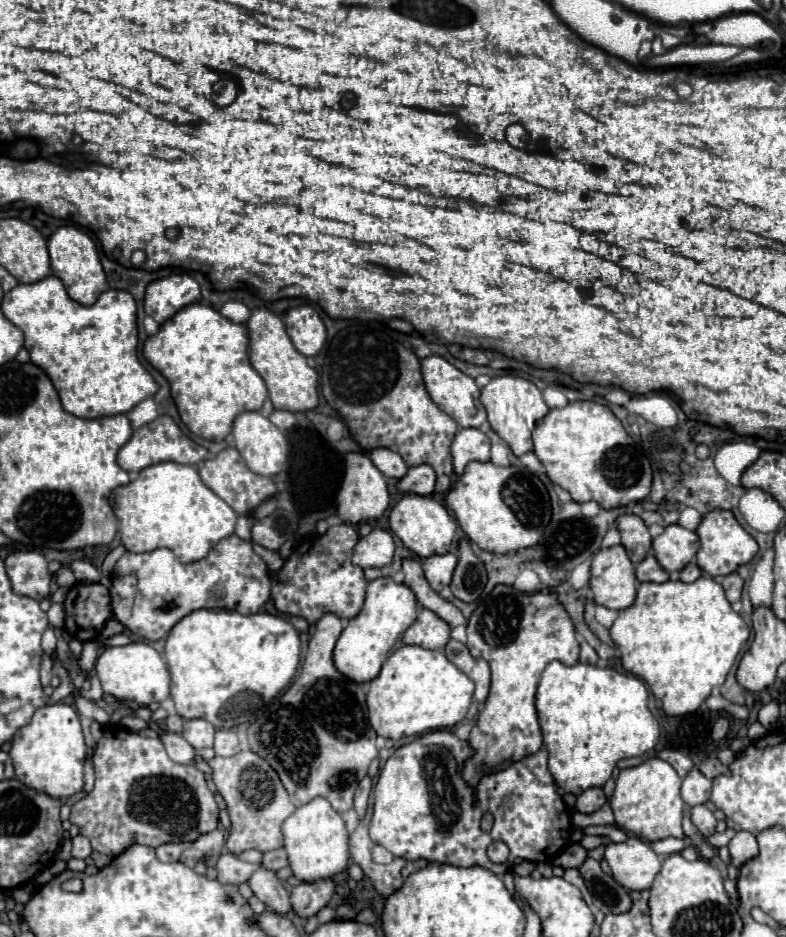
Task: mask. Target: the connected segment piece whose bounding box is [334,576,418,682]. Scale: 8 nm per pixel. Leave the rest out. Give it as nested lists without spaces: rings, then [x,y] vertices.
[[[378,578],[368,584],[364,608],[356,618],[352,618],[342,630],[336,648],[334,664],[336,668],[358,682],[370,682],[378,676],[382,662],[388,658],[390,648],[400,638],[400,634],[418,618],[418,600],[416,594],[406,586],[388,578]]]

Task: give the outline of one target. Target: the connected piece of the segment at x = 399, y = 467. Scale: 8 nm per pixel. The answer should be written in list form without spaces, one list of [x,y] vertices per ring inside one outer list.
[[[376,448],[374,452],[370,452],[370,458],[374,460],[374,466],[386,474],[388,478],[404,478],[406,472],[408,472],[408,466],[406,462],[402,460],[402,456],[398,456],[396,452],[388,450],[388,448]]]

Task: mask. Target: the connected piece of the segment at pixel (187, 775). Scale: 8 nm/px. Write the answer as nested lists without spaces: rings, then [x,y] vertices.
[[[130,732],[130,742],[100,740],[92,754],[92,764],[96,772],[94,790],[72,806],[70,822],[80,828],[80,834],[90,840],[94,850],[114,858],[132,844],[156,848],[166,842],[194,842],[198,836],[218,828],[218,804],[208,788],[206,776],[194,766],[172,762],[162,740],[146,738],[136,732]]]

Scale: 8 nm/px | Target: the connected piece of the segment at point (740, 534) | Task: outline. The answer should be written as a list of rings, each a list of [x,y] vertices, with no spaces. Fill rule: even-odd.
[[[712,510],[708,512],[700,526],[696,528],[696,534],[700,538],[700,548],[696,554],[696,564],[700,566],[700,570],[708,576],[724,576],[724,574],[732,574],[736,572],[740,566],[748,564],[754,554],[758,552],[758,544],[756,540],[736,522],[734,514],[728,510]]]

